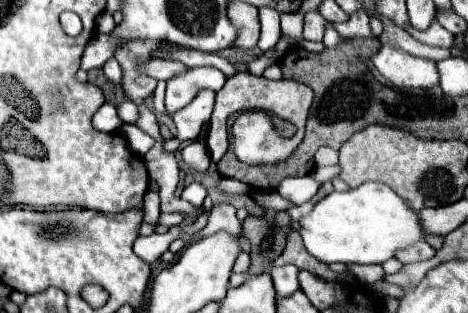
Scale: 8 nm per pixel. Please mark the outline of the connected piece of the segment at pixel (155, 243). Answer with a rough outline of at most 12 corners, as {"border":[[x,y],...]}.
{"border":[[184,220],[180,228],[166,234],[138,236],[134,254],[146,264],[156,262],[168,246],[182,236],[182,228],[195,220]]}

